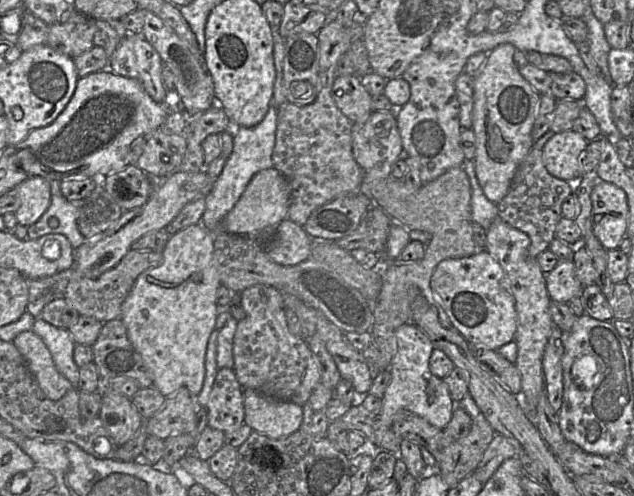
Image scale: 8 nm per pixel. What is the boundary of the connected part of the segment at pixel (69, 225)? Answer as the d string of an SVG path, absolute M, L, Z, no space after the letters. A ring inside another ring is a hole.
M51 182L49 208L38 221L27 227L27 238L37 239L52 233L63 234L73 249L77 249L86 240L77 225L82 201L67 200L61 193L60 182Z

